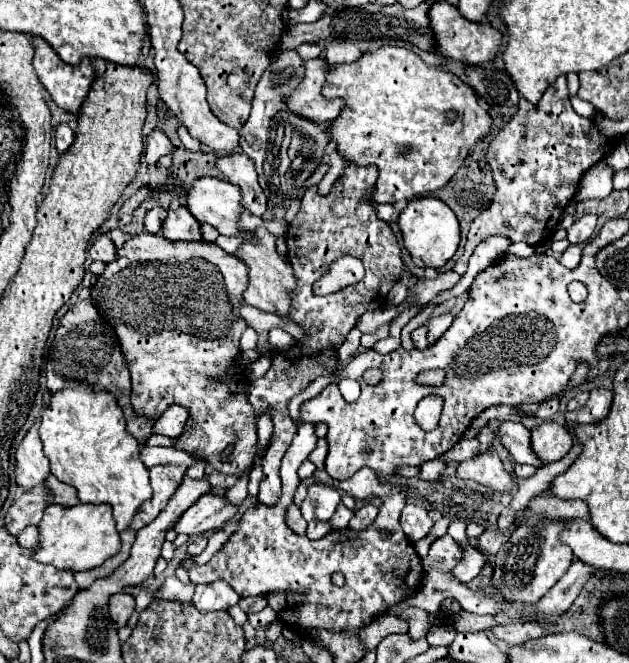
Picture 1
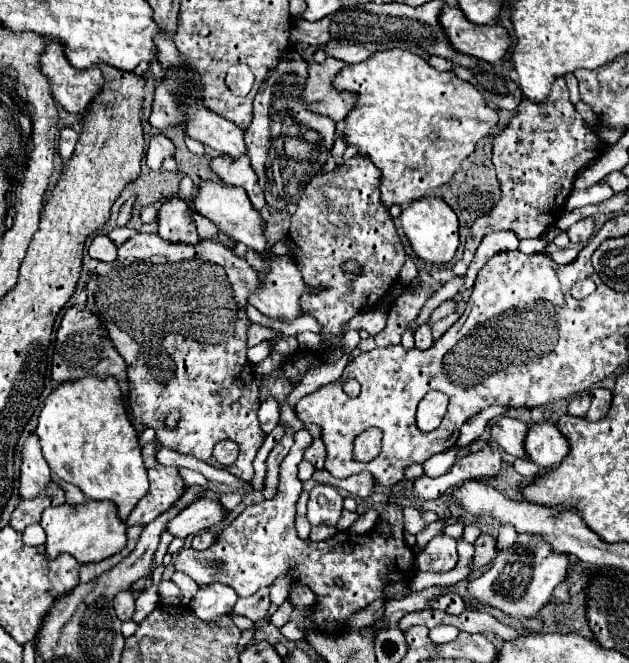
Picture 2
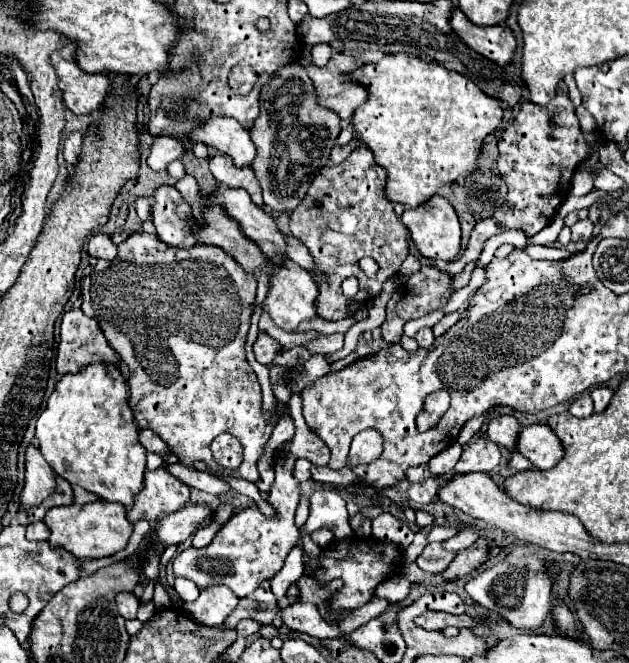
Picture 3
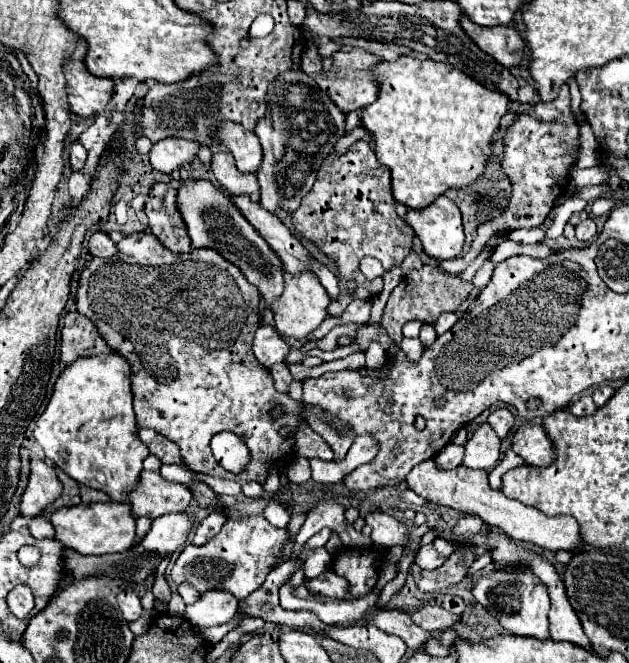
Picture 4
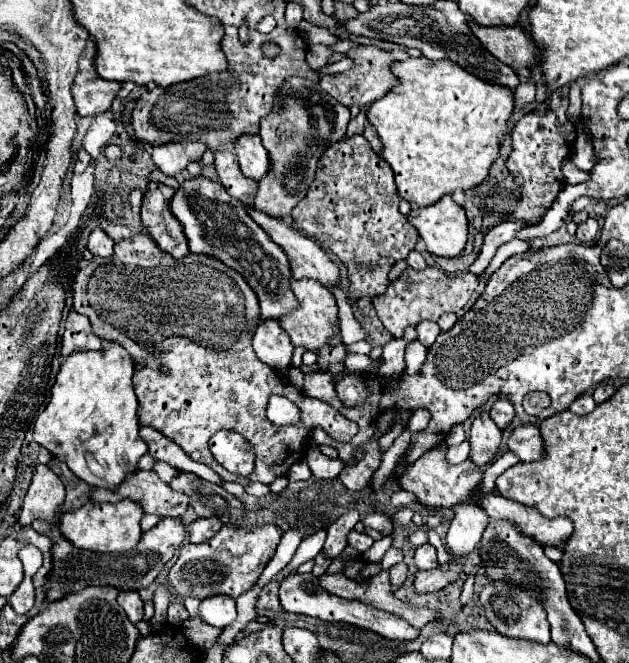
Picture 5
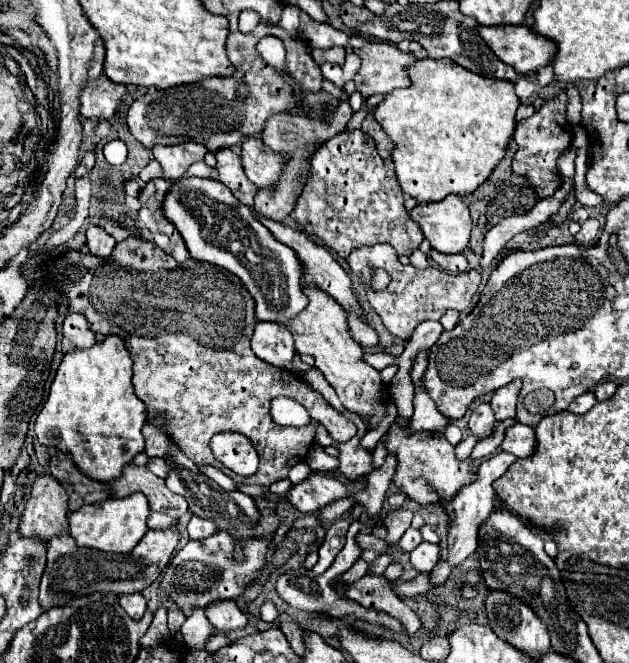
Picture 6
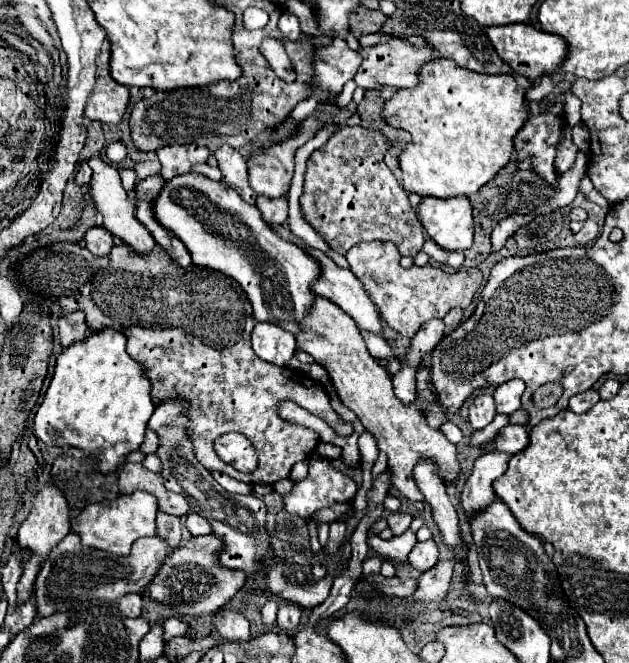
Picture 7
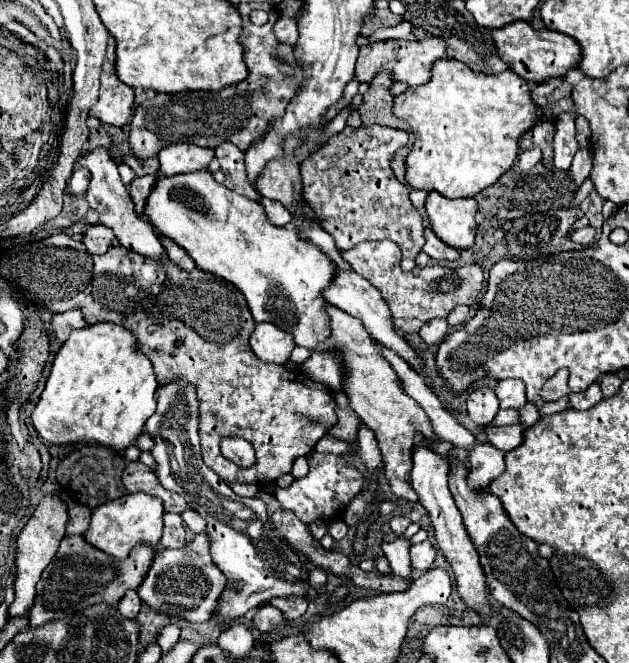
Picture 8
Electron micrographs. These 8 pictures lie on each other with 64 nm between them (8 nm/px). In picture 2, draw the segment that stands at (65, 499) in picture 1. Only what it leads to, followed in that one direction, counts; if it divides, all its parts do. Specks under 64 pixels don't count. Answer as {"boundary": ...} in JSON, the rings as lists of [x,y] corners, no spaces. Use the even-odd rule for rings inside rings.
{"boundary":[[[56,482],[56,484],[60,484],[66,490],[66,502],[70,502],[70,504],[84,504],[86,502],[84,492],[80,492],[76,486],[66,484],[66,482]]]}

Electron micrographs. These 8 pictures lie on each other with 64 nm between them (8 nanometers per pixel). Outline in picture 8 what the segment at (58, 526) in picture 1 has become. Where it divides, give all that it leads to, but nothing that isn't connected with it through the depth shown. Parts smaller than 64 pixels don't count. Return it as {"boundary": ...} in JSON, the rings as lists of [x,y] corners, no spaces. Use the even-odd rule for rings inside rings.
{"boundary":[[[136,492],[136,494],[126,494],[118,500],[106,502],[92,512],[90,526],[84,534],[84,538],[94,544],[98,550],[124,560],[128,552],[138,546],[138,544],[150,544],[152,548],[158,548],[162,540],[162,528],[164,528],[164,506],[160,504],[160,498]]]}

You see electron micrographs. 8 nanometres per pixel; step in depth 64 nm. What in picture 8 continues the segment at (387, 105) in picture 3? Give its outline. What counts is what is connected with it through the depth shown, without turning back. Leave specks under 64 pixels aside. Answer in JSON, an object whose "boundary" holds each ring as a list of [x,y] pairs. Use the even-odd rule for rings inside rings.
{"boundary":[[[452,58],[434,62],[432,78],[428,84],[408,88],[408,92],[396,96],[394,114],[404,118],[416,134],[412,154],[406,156],[406,180],[414,188],[428,192],[436,190],[446,198],[470,198],[484,188],[490,188],[518,160],[520,136],[524,136],[532,124],[542,120],[542,108],[532,102],[530,86],[524,78],[516,76],[512,70],[500,74],[474,72],[466,64]]]}

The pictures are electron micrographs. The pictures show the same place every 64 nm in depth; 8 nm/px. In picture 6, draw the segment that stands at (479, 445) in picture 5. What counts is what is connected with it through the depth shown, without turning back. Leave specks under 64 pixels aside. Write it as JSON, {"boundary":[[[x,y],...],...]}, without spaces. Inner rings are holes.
{"boundary":[[[480,402],[474,410],[472,416],[468,420],[468,428],[472,430],[472,434],[476,434],[478,438],[486,438],[492,432],[492,424],[494,424],[494,416],[492,416],[492,406],[490,402]]]}

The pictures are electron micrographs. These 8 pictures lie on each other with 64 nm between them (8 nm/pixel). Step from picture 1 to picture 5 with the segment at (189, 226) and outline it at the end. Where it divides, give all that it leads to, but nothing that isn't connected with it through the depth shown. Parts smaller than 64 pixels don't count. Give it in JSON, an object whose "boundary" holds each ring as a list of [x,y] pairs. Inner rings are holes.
{"boundary":[[[150,182],[142,198],[140,216],[156,244],[174,258],[182,258],[188,254],[188,244],[180,222],[170,214],[170,198],[174,192],[174,188],[162,182]]]}

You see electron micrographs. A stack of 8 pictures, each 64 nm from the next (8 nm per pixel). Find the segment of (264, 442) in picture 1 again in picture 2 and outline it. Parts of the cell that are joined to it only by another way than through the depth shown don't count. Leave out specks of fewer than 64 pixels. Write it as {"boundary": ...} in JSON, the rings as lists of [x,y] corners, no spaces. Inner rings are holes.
{"boundary":[[[272,397],[260,404],[258,419],[266,435],[268,435],[279,423],[280,412],[278,407],[278,403]]]}

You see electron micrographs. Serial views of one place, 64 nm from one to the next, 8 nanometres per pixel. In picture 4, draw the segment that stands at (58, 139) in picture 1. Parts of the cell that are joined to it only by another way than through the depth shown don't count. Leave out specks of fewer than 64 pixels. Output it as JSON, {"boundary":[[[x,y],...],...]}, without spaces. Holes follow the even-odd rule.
{"boundary":[[[74,142],[72,146],[70,146],[70,166],[72,166],[72,170],[76,170],[76,172],[80,172],[82,168],[84,168],[84,164],[86,164],[86,150],[84,150],[84,146],[80,144],[80,142]]]}

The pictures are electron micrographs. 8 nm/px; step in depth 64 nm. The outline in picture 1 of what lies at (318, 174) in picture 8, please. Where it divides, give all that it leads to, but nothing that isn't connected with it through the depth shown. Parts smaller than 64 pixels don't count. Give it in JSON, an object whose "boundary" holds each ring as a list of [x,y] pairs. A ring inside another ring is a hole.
{"boundary":[[[348,164],[344,174],[334,182],[334,190],[322,196],[318,192],[318,184],[310,186],[300,200],[300,210],[286,232],[288,242],[288,258],[292,262],[294,274],[298,278],[298,286],[292,294],[292,310],[290,318],[296,324],[302,324],[308,332],[308,342],[296,342],[286,352],[276,352],[272,356],[272,368],[258,380],[250,382],[248,400],[256,408],[256,414],[262,414],[266,408],[272,408],[274,432],[270,440],[270,448],[262,458],[264,478],[260,482],[258,500],[262,504],[276,504],[280,498],[280,460],[292,444],[292,436],[296,434],[296,426],[288,414],[288,400],[302,392],[308,382],[314,378],[332,372],[338,368],[338,348],[342,346],[346,334],[354,328],[356,320],[368,312],[376,310],[386,302],[386,296],[394,282],[400,280],[404,270],[398,238],[392,232],[390,224],[378,218],[372,192],[376,190],[376,168],[372,166],[356,166]],[[342,256],[354,256],[362,260],[366,268],[364,280],[358,284],[350,284],[334,294],[316,296],[312,292],[312,284],[328,272],[330,264]]]}

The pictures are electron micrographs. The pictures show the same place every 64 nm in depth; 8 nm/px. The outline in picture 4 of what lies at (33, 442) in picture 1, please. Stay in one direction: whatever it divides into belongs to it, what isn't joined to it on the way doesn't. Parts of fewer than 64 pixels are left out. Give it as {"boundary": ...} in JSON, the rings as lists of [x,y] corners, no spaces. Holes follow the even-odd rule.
{"boundary":[[[32,452],[30,458],[32,458],[30,482],[28,482],[26,492],[22,494],[20,514],[34,518],[34,516],[40,516],[56,498],[60,498],[64,486],[58,480],[50,462],[40,460],[34,452]]]}

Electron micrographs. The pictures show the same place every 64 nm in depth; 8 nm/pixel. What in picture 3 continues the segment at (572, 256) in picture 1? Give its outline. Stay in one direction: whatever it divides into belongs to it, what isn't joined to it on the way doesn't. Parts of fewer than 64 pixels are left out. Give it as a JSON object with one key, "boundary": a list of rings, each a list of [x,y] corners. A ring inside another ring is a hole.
{"boundary":[[[528,246],[526,254],[530,258],[540,258],[540,260],[562,260],[570,256],[566,248],[554,248],[554,246]]]}

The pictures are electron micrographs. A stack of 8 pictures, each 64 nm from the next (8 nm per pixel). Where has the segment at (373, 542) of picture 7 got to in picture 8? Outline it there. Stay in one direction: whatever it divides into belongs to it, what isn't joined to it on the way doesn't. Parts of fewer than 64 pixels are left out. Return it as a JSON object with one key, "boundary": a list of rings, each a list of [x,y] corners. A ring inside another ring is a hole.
{"boundary":[[[402,536],[396,538],[390,544],[382,542],[382,552],[384,552],[384,556],[390,562],[392,574],[398,576],[398,578],[402,578],[402,580],[406,580],[406,582],[412,580],[412,564],[410,564],[408,550],[410,550],[410,540],[406,540]]]}

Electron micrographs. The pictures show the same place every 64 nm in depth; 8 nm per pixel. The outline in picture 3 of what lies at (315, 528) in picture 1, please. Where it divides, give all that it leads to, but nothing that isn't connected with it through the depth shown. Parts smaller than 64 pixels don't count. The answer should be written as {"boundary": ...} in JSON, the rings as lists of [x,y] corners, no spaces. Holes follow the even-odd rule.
{"boundary":[[[328,528],[316,530],[316,532],[312,534],[312,542],[314,542],[316,546],[320,546],[320,548],[326,548],[332,540],[334,540],[334,534],[332,534]]]}

